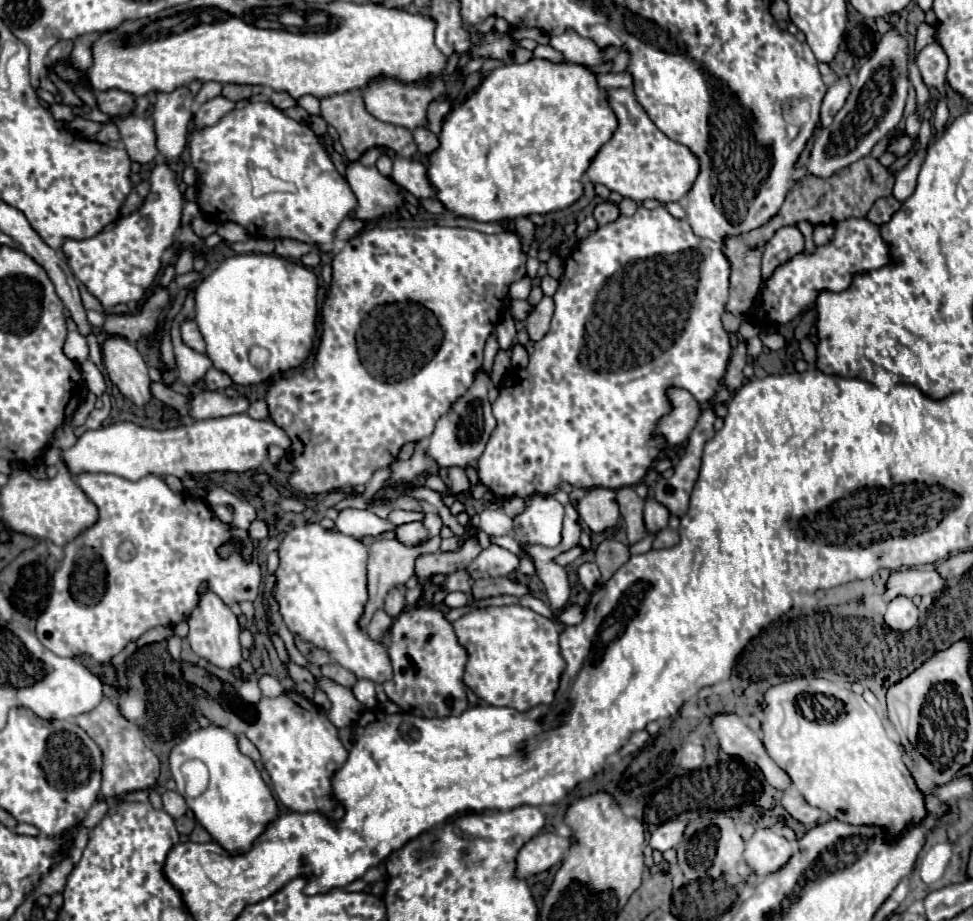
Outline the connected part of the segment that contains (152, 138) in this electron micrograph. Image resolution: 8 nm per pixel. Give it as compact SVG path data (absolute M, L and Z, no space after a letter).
M126 116L116 120L116 126L130 160L146 164L156 158L156 133L151 117Z

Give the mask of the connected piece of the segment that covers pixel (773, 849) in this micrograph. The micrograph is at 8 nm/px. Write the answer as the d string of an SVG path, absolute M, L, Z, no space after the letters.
M758 828L746 842L744 858L758 876L776 872L782 864L786 864L786 860L790 860L790 856L792 844L784 836L774 834L770 828Z

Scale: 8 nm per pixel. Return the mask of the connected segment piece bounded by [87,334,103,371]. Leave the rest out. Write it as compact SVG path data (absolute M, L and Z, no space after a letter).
M91 334L87 336L87 342L89 346L89 357L92 358L98 368L103 371L101 346L95 335Z

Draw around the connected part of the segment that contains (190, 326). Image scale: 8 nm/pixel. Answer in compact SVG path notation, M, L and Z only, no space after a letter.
M186 318L182 324L180 324L180 332L182 332L182 342L186 346L190 346L192 350L200 352L200 354L206 354L206 342L196 326L196 322L192 318Z

